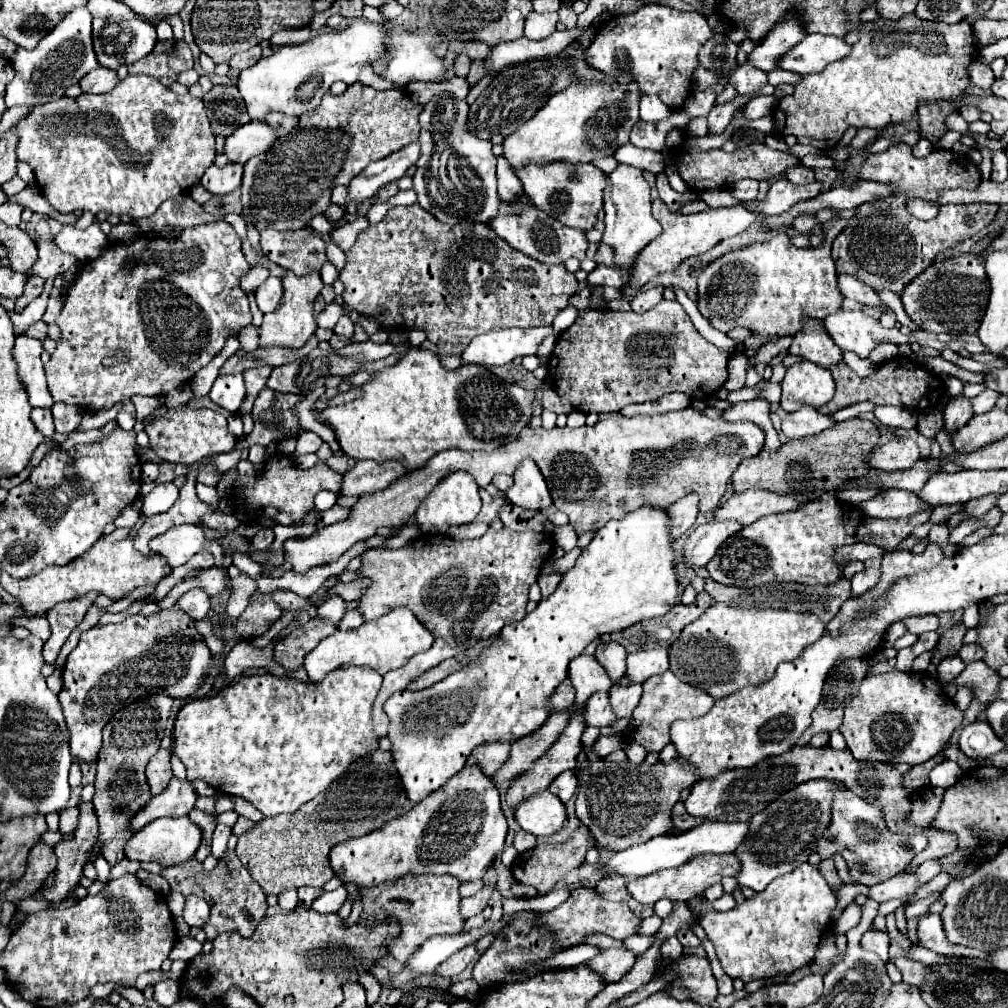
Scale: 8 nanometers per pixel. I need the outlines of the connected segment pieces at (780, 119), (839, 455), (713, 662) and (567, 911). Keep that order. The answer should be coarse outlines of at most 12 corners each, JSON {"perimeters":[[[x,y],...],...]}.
{"perimeters":[[[965,20],[863,22],[849,56],[801,76],[779,136],[827,150],[849,126],[961,96]],[[863,418],[745,458],[753,486],[799,502],[865,476],[881,438]],[[711,604],[669,648],[715,700],[821,638],[811,612]],[[593,890],[571,892],[543,912],[563,948],[587,934],[625,940],[641,920],[627,902],[607,902]]]}

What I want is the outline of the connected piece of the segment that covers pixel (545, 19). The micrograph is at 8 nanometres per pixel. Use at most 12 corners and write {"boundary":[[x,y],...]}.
{"boundary":[[531,12],[525,36],[543,40],[555,32],[557,12]]}

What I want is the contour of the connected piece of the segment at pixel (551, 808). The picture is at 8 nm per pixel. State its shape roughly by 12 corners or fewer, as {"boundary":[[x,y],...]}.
{"boundary":[[549,790],[515,808],[519,826],[535,836],[559,832],[563,802]]}

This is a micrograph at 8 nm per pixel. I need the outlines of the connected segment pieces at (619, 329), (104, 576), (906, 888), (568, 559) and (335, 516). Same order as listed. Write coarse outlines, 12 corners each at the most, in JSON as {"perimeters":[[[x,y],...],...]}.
{"perimeters":[[[677,300],[569,302],[547,370],[583,414],[709,400],[731,354]],[[135,536],[101,538],[67,566],[29,578],[1,572],[27,612],[99,592],[111,600],[157,586],[163,556]],[[915,872],[871,886],[869,898],[877,902],[897,898],[907,904],[919,888]],[[575,546],[565,556],[553,560],[561,574],[575,564],[581,548]],[[333,508],[319,514],[317,526],[333,524],[349,518],[351,508]]]}

